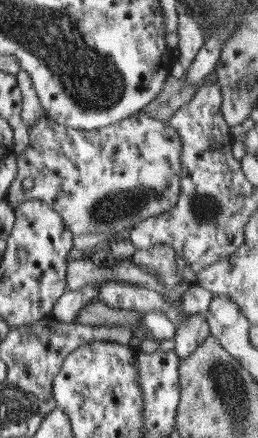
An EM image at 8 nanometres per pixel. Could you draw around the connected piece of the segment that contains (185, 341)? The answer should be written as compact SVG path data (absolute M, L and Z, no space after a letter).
M192 314L184 324L175 328L175 352L178 356L190 356L210 336L207 320L200 314Z

